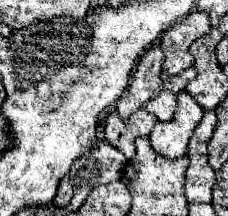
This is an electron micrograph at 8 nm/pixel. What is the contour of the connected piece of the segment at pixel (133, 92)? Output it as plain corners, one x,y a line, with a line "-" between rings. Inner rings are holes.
158,45
150,47
144,53
144,57
138,61
132,81
118,101
118,113
124,123
146,101
150,101
152,97
156,97
156,93
160,93
160,89
162,89
162,79
160,79
162,61
164,61
164,53

